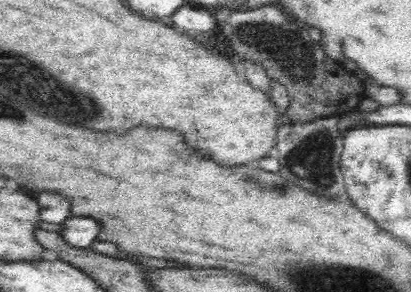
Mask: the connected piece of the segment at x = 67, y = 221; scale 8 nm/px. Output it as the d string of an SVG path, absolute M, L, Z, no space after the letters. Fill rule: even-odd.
M69 215L59 223L59 234L70 246L81 249L90 248L92 241L101 232L101 223L97 219L72 217Z

